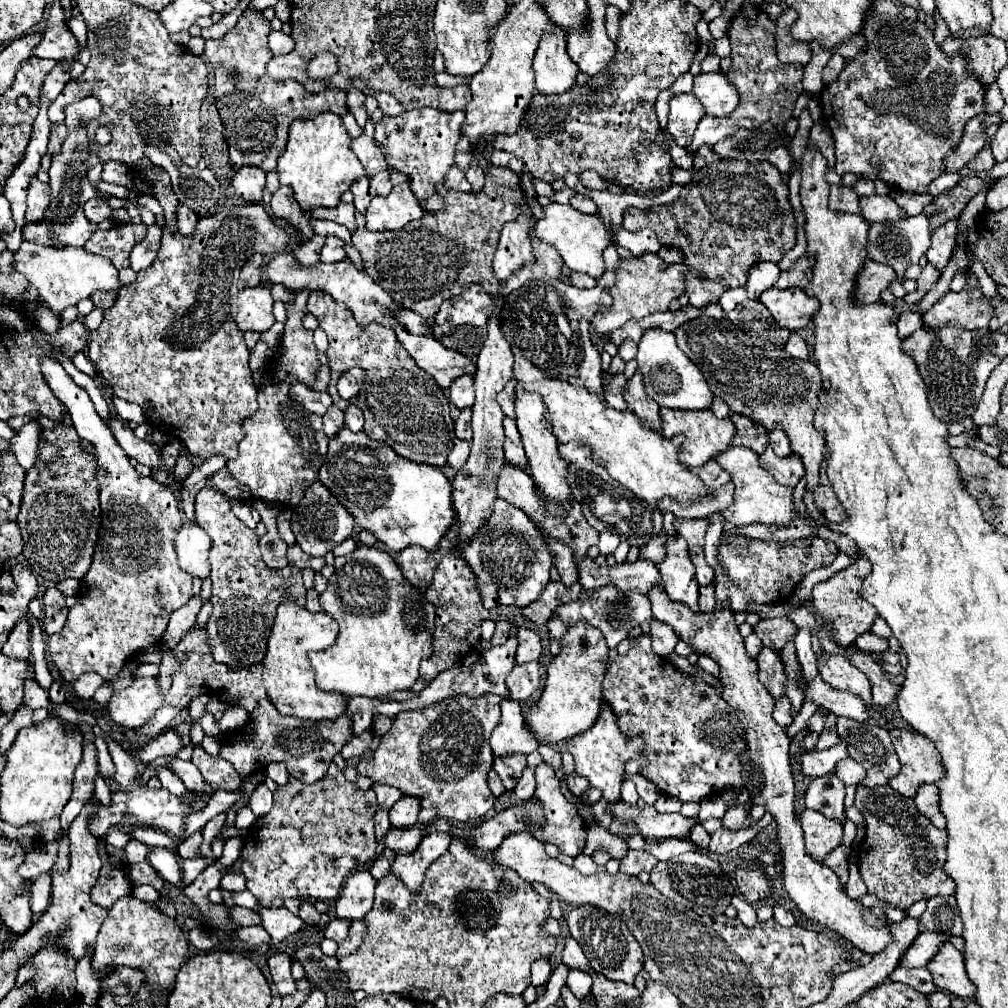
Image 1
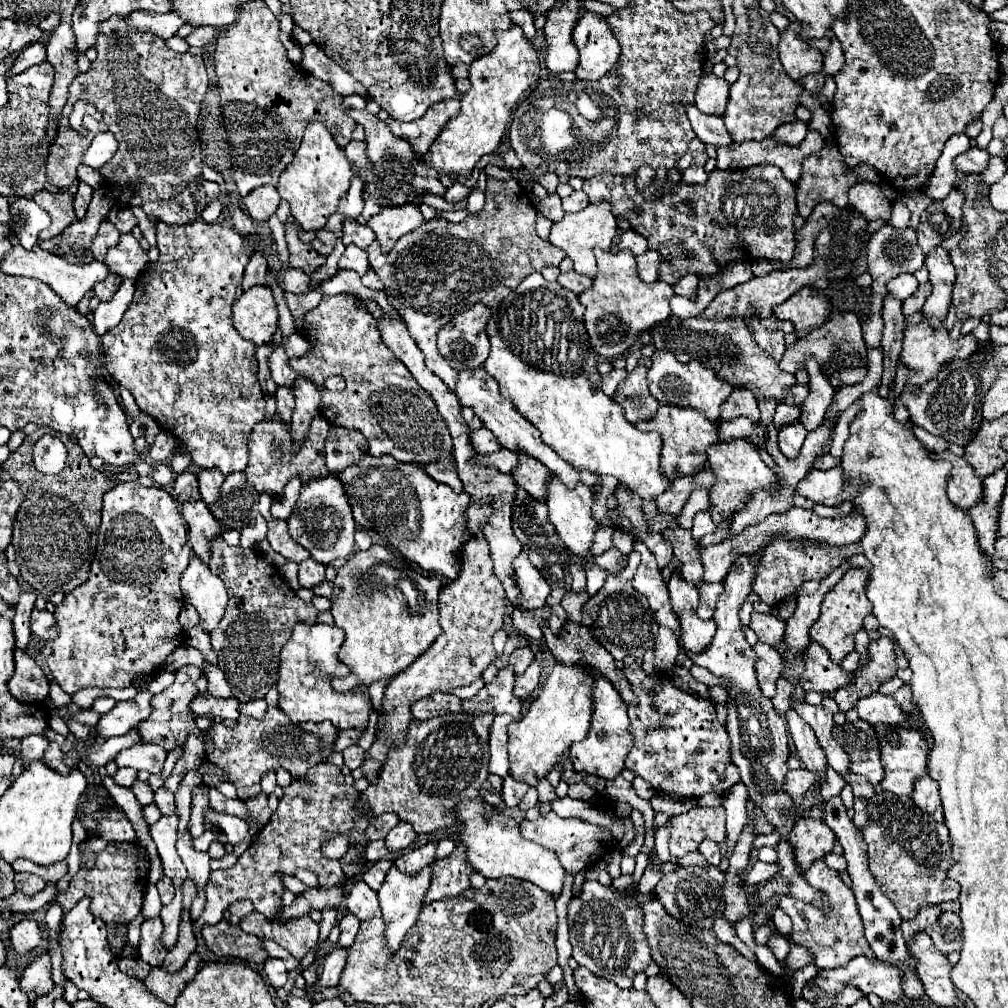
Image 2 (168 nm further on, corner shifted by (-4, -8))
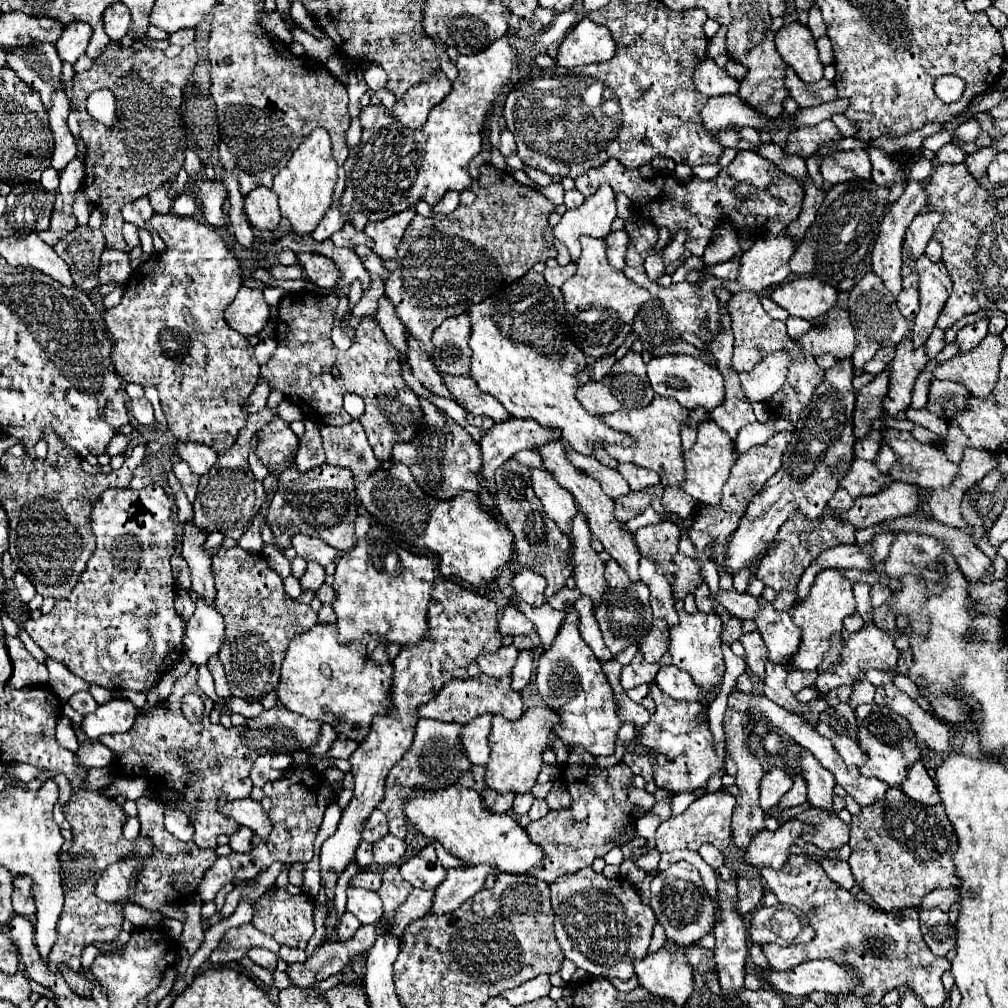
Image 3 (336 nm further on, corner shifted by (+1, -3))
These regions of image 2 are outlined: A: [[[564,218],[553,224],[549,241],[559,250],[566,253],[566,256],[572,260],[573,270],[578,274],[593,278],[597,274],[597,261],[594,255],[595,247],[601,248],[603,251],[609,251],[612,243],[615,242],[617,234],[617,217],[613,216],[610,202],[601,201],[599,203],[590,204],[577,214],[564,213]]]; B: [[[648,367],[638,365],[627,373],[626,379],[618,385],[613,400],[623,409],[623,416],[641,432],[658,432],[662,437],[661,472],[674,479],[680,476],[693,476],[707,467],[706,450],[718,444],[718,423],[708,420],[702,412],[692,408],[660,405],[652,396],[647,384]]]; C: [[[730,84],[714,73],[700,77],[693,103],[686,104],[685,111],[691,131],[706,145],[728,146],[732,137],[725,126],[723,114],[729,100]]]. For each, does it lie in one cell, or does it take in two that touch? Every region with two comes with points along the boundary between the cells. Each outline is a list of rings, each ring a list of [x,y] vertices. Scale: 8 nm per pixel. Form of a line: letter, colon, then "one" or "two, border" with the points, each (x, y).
A: one
B: two, border (661, 405), (652, 417), (639, 420), (634, 424)
C: two, border (693, 102), (703, 113), (722, 116)

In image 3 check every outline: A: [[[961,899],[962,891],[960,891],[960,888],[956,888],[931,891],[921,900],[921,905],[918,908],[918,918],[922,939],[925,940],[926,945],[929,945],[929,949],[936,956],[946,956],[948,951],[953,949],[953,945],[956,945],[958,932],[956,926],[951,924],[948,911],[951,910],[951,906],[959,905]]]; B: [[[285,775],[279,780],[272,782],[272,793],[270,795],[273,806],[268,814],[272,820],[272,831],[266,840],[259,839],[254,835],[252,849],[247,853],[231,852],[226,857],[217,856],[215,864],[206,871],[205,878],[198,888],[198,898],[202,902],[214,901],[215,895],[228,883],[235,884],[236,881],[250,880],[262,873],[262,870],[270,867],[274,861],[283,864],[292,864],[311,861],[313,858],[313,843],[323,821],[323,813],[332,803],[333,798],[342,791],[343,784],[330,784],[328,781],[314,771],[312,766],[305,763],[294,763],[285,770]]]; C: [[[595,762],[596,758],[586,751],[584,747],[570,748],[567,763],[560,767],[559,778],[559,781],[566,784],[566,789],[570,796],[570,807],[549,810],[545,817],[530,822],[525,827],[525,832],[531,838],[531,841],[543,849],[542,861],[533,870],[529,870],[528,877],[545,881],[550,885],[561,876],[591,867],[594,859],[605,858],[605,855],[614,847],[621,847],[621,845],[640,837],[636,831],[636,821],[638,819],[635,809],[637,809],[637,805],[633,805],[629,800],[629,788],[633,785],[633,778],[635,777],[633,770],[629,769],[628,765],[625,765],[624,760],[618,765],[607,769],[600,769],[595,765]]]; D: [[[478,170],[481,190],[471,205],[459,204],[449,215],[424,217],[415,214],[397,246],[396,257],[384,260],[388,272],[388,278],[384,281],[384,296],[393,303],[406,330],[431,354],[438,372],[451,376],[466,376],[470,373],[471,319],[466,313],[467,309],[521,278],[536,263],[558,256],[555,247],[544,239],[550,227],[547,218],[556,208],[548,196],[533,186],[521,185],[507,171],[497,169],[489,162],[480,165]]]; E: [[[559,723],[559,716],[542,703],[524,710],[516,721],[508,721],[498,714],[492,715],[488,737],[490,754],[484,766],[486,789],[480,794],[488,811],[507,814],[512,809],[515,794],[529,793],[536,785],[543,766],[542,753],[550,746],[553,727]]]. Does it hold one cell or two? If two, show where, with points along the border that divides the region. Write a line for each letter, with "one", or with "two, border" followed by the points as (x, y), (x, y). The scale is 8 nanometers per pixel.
A: two, border (920, 906), (925, 908), (937, 907), (947, 912)
B: one
C: one
D: two, border (465, 312), (446, 318), (430, 334), (430, 342), (433, 348), (431, 354)
E: two, border (486, 788), (492, 788), (499, 792), (510, 791), (514, 794)

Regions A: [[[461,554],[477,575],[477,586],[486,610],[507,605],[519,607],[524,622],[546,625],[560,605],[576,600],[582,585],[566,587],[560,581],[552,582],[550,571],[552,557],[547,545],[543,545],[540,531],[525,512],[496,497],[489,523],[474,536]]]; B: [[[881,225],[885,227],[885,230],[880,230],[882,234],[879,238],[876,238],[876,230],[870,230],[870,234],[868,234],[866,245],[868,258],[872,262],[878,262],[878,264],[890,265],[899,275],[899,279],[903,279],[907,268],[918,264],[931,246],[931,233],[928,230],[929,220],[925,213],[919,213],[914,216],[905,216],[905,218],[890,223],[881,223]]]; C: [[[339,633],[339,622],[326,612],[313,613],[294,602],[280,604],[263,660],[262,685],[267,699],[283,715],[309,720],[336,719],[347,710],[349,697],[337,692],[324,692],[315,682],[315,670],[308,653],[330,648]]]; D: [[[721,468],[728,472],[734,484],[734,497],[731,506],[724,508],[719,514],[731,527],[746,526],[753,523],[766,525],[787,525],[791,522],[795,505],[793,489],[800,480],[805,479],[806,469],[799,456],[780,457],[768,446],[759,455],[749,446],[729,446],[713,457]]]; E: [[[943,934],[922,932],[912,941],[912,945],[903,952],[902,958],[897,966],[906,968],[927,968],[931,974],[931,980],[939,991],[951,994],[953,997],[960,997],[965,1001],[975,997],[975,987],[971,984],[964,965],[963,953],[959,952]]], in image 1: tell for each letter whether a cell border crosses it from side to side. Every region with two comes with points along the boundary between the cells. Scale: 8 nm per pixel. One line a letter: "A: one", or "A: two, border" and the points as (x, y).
A: two, border (551, 581), (535, 599), (520, 609)
B: one
C: one
D: two, border (759, 455), (760, 463), (770, 474), (777, 481), (792, 489)
E: two, border (946, 940), (939, 946), (934, 955), (925, 964), (925, 967)

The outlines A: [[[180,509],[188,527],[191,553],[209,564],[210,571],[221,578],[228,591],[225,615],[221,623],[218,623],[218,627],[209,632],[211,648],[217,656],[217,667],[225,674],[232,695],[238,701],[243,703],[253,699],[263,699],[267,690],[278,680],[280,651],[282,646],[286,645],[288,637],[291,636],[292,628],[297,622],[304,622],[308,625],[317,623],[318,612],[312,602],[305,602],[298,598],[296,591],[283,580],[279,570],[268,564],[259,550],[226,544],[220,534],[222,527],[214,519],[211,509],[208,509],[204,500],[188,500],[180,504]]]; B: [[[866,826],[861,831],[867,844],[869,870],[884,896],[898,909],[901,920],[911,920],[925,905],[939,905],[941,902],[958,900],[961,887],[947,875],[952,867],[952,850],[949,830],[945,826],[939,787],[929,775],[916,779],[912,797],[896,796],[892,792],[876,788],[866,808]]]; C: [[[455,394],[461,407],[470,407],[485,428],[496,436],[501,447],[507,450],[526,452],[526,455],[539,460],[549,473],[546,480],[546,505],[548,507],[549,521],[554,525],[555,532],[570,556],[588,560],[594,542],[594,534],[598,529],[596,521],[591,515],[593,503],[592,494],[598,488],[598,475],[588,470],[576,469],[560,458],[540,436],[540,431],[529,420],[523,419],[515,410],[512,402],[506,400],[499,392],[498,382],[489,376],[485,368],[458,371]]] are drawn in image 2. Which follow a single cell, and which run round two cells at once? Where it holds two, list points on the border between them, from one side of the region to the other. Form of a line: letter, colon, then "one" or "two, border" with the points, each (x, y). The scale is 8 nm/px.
A: two, border (219, 535), (216, 535), (208, 543), (208, 562)
B: two, border (911, 797), (922, 810), (942, 823)
C: two, border (549, 471), (551, 470), (569, 487), (577, 482), (582, 482), (593, 490)

